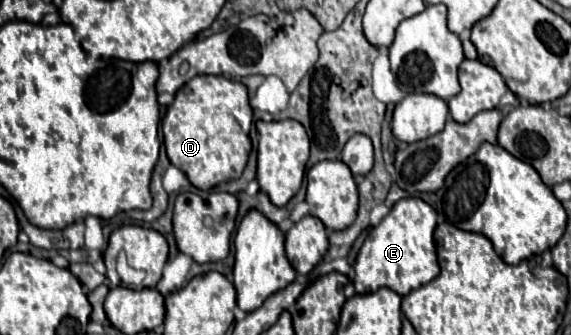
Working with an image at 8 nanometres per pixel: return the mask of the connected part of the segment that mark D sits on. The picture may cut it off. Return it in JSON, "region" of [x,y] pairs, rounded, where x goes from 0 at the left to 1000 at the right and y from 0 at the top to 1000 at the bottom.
{"region":[[[345,224],[306,278],[306,301],[303,301],[303,313],[296,313],[292,343],[285,355],[282,385],[285,385],[285,409],[289,409],[292,469],[310,504],[317,504],[327,522],[335,552],[342,552],[345,564],[373,564],[377,552],[384,552],[391,540],[419,534],[429,504],[433,475],[436,475],[436,457],[440,457],[436,409],[440,361],[443,361],[443,331],[440,331],[436,296],[433,296],[429,254],[389,224]]]}

